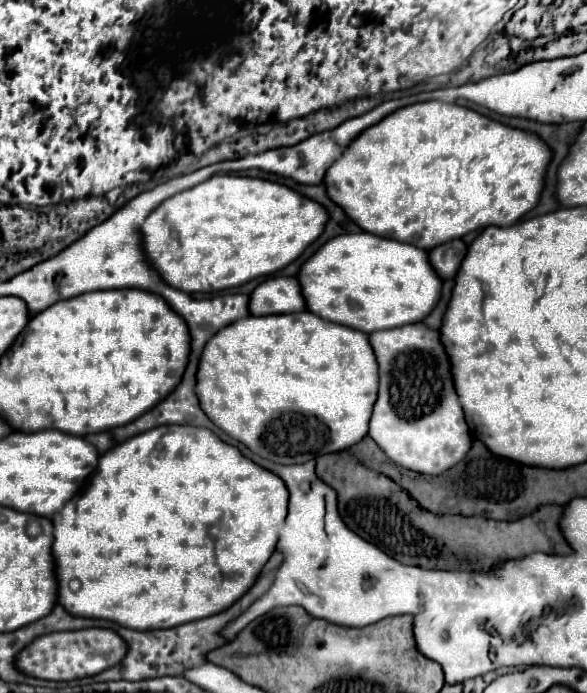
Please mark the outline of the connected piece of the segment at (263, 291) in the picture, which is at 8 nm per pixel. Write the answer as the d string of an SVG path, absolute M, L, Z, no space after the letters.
M269 278L261 282L249 300L249 310L253 316L267 314L291 314L303 312L307 308L301 284L297 278Z

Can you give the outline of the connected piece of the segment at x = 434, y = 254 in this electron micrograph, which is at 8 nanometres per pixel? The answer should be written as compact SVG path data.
M457 238L457 240L445 242L445 244L437 246L437 248L433 248L429 252L429 260L431 260L435 272L443 280L447 280L447 278L453 278L457 274L465 254L467 254L467 244Z

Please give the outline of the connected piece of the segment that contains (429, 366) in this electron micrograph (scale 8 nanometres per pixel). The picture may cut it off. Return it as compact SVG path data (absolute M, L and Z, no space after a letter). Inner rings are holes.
M425 324L369 334L379 362L379 398L369 422L369 436L403 468L419 474L443 474L465 458L473 432L455 390L451 362L441 334Z

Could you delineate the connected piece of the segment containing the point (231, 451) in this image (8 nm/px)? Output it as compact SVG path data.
M171 424L171 426L157 426L153 430L137 434L117 444L109 452L105 452L99 458L89 488L77 492L77 496L73 496L73 500L65 504L63 512L51 518L53 534L55 534L53 556L57 560L57 580L61 586L59 604L63 604L65 610L75 616L113 620L119 626L127 626L133 630L173 628L183 622L193 622L197 618L223 612L225 608L233 606L255 584L259 572L271 558L279 540L279 530L283 528L287 516L287 502L289 502L287 492L289 490L285 488L285 484L281 484L281 478L275 472L245 458L235 446L225 444L217 434L213 434L207 428L197 428L189 424Z

